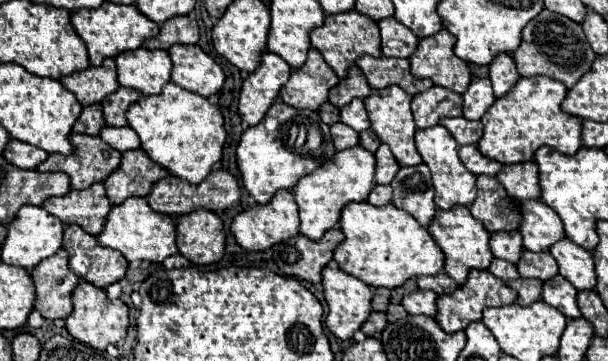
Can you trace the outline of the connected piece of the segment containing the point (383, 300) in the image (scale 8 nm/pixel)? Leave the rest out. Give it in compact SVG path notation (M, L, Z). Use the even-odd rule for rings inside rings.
M376 288L374 298L372 298L372 310L374 312L386 312L390 304L390 290L388 288Z

